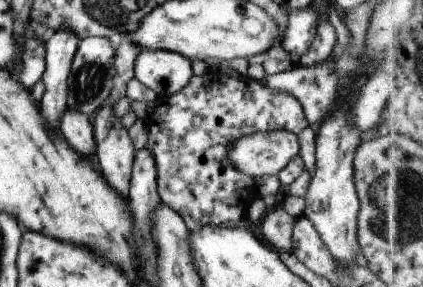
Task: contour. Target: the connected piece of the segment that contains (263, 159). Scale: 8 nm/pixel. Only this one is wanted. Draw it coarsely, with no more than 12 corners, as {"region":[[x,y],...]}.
{"region":[[285,129],[246,134],[230,162],[256,180],[278,176],[300,142]]}

